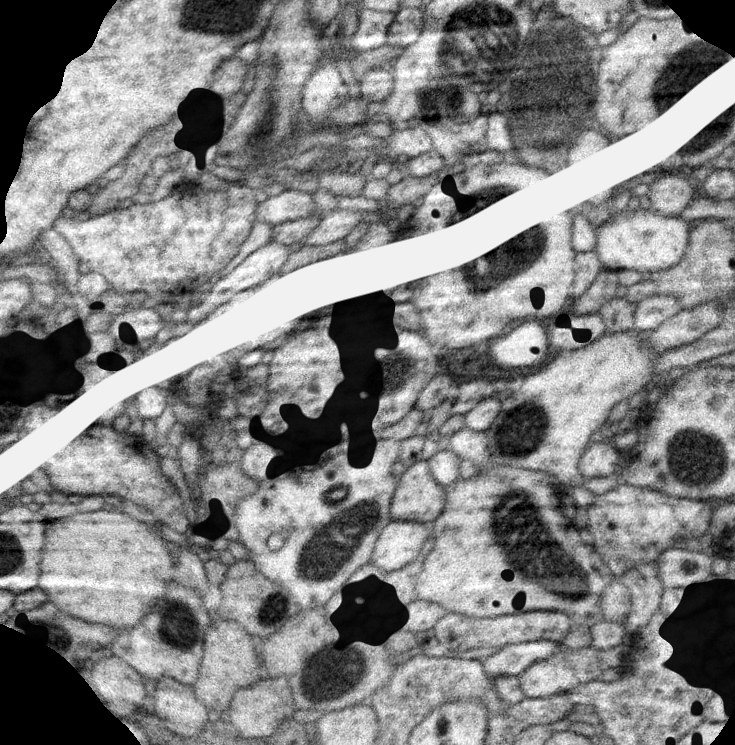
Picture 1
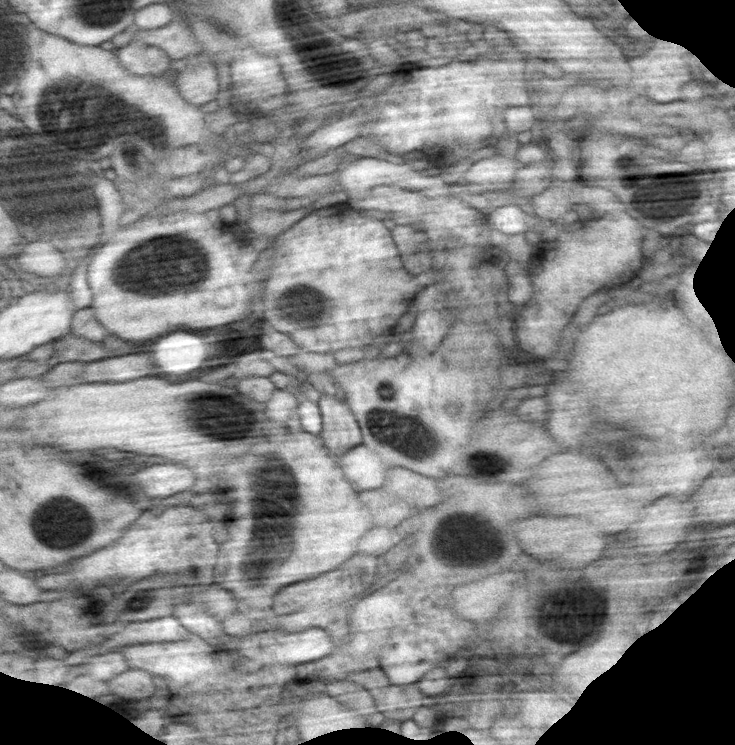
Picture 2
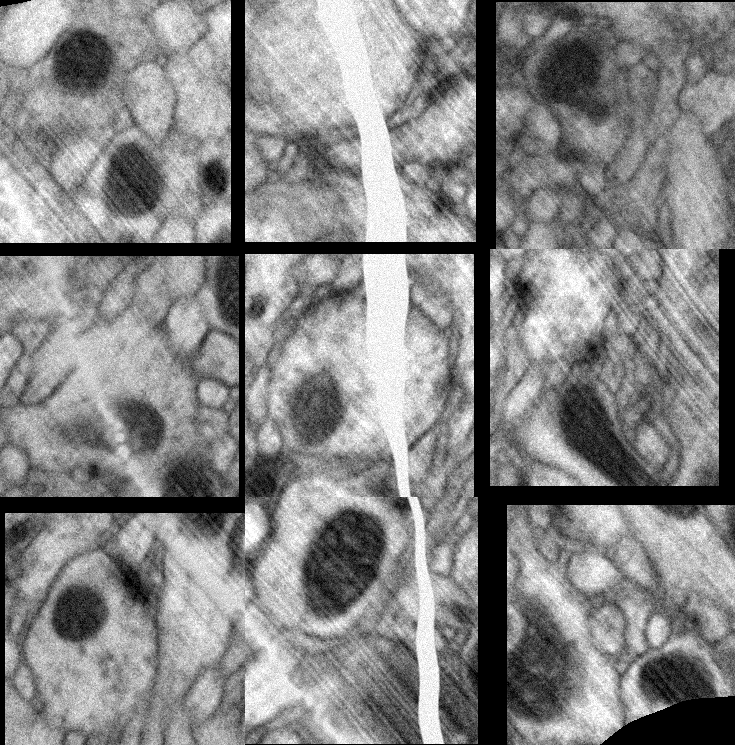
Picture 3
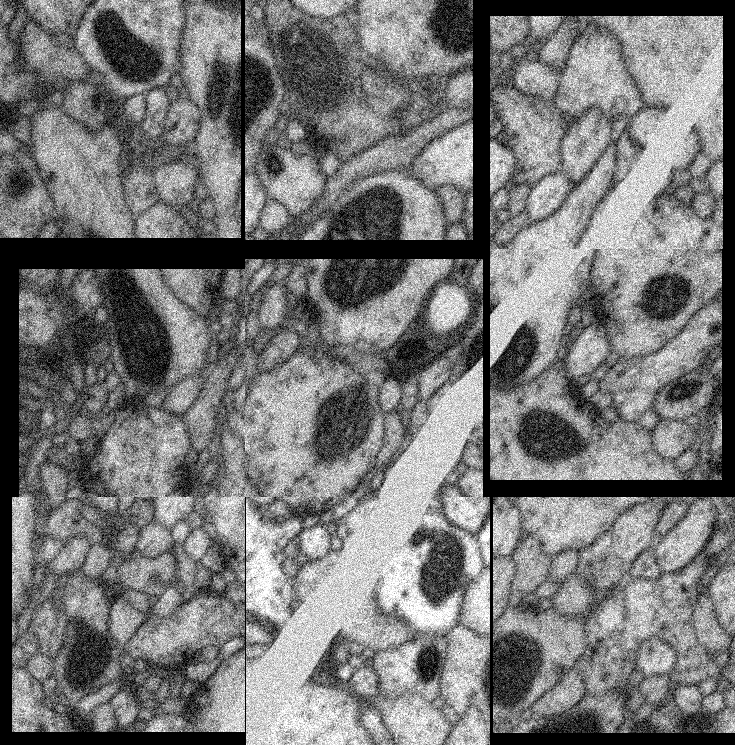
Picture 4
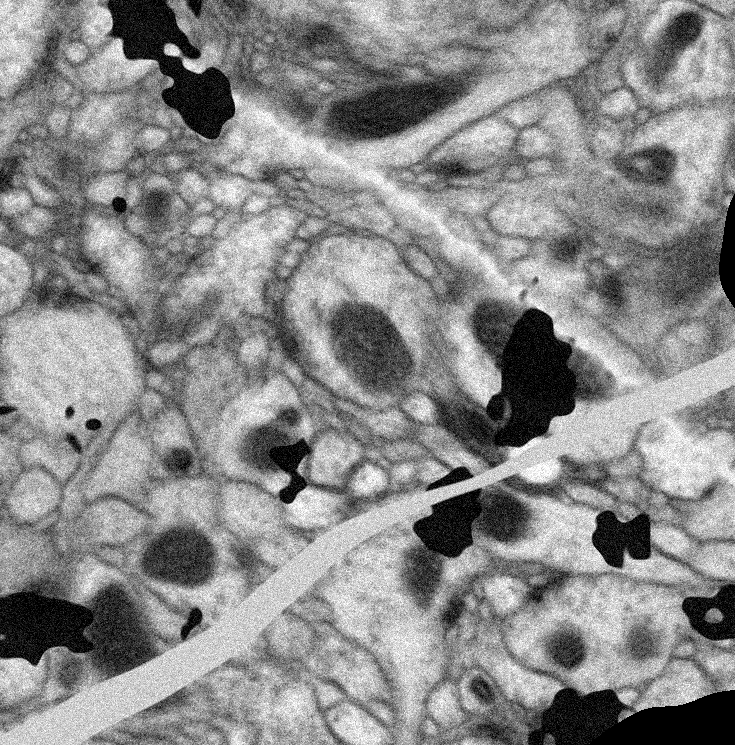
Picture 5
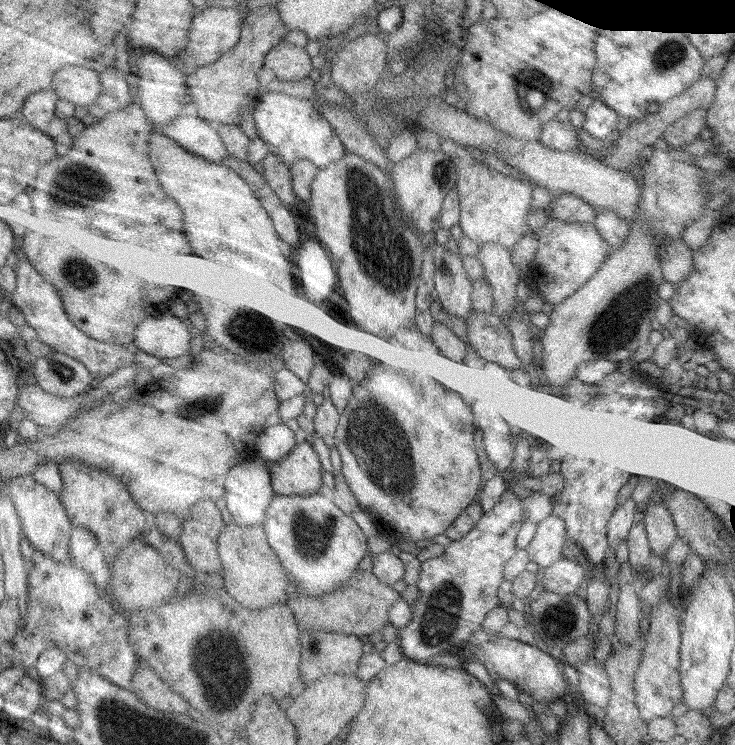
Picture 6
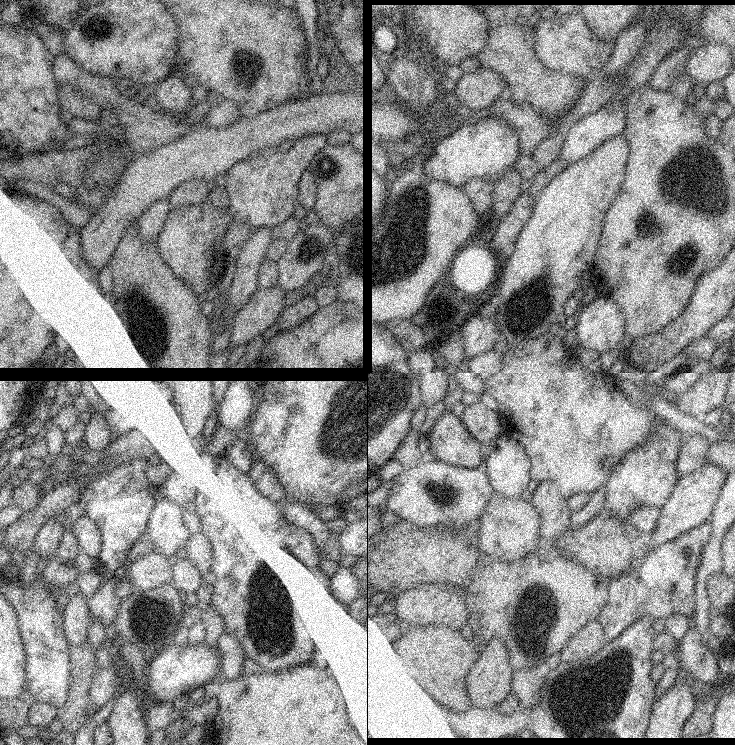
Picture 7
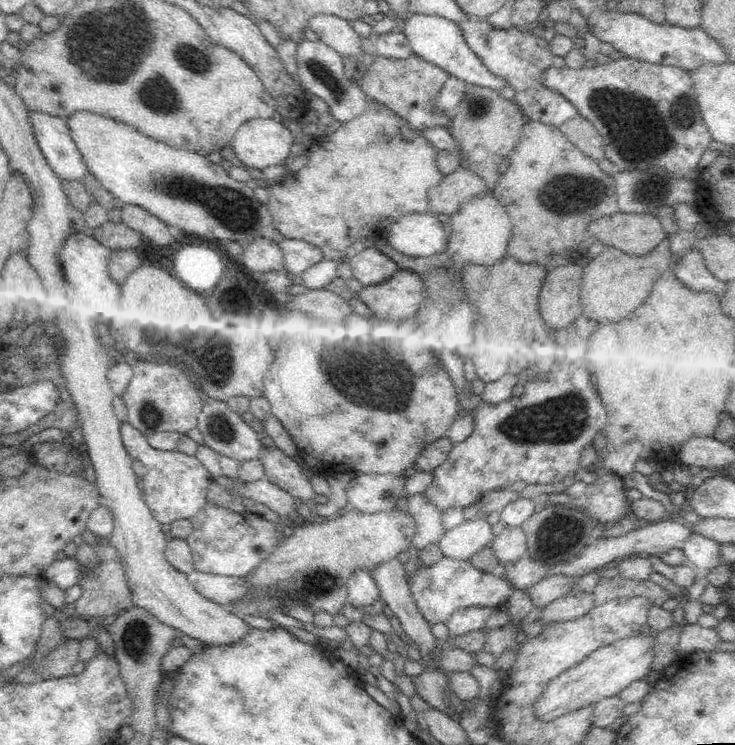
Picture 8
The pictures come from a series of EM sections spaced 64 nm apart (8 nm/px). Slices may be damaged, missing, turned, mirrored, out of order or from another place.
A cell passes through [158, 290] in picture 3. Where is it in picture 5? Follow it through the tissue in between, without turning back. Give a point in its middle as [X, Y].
[283, 555]

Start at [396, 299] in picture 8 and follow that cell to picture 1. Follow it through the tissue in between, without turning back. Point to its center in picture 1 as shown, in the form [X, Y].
[417, 497]

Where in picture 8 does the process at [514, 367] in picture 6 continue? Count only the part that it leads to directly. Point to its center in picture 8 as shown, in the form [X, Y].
[281, 469]

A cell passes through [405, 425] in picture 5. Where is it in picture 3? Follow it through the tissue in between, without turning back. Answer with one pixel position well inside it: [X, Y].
[254, 393]

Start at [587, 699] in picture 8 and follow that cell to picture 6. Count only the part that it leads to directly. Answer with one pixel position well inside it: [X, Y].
[708, 631]

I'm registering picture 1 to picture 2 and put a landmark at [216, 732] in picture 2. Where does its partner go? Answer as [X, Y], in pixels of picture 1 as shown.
[680, 724]

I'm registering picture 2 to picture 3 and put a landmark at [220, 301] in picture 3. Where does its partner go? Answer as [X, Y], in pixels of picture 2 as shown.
[382, 442]

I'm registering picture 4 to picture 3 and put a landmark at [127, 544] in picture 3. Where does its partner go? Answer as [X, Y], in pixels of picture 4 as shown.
[592, 351]

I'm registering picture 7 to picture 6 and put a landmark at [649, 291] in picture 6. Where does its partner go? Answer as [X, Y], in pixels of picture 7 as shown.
[116, 284]

